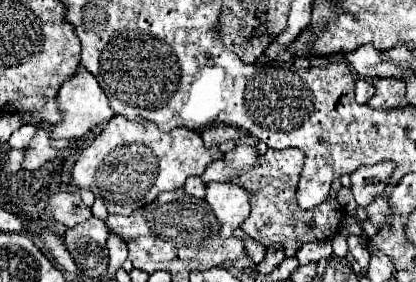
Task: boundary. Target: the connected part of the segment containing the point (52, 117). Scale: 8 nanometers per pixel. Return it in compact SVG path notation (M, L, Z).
M48 100L44 104L44 108L38 112L38 114L20 114L24 120L30 120L32 124L36 124L38 120L46 120L50 122L50 126L56 126L58 120L60 120L60 112L58 112L58 102L56 100Z

